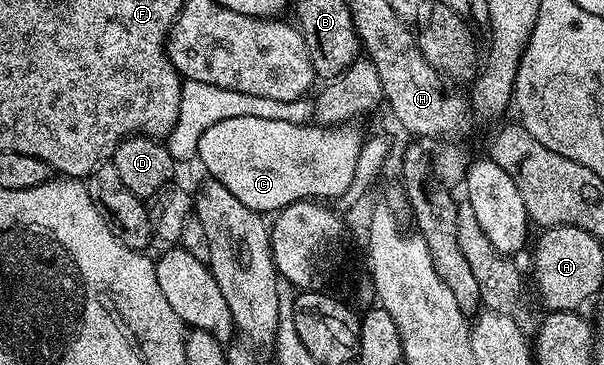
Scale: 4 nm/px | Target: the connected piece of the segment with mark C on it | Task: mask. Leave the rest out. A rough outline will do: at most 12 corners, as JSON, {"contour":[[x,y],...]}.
{"contour":[[230,117],[196,154],[244,205],[337,200],[356,125]]}

